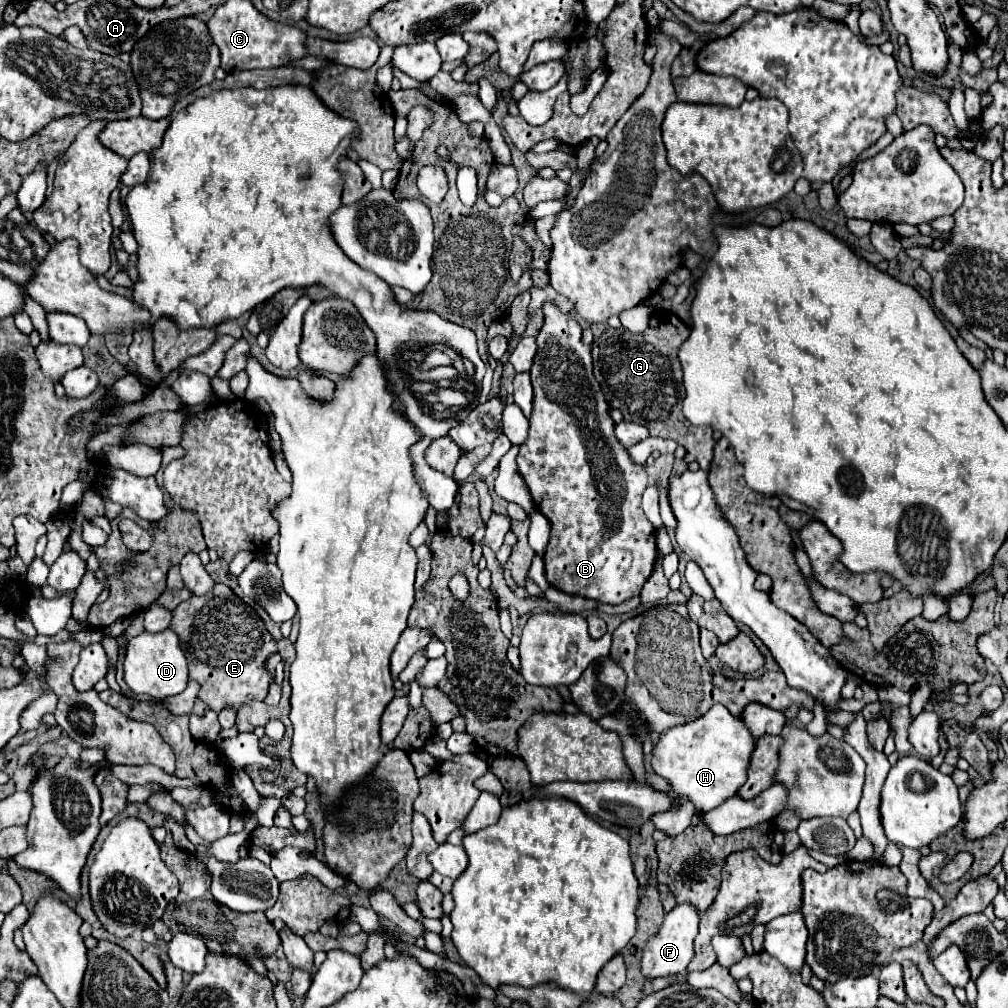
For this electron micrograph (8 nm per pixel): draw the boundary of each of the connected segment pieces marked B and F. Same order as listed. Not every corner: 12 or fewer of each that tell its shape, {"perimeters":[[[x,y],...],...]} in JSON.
{"perimeters":[[[551,303],[517,455],[545,577],[599,603],[657,559],[647,473]],[[681,903],[647,943],[643,975],[687,969],[695,957],[699,911]]]}

